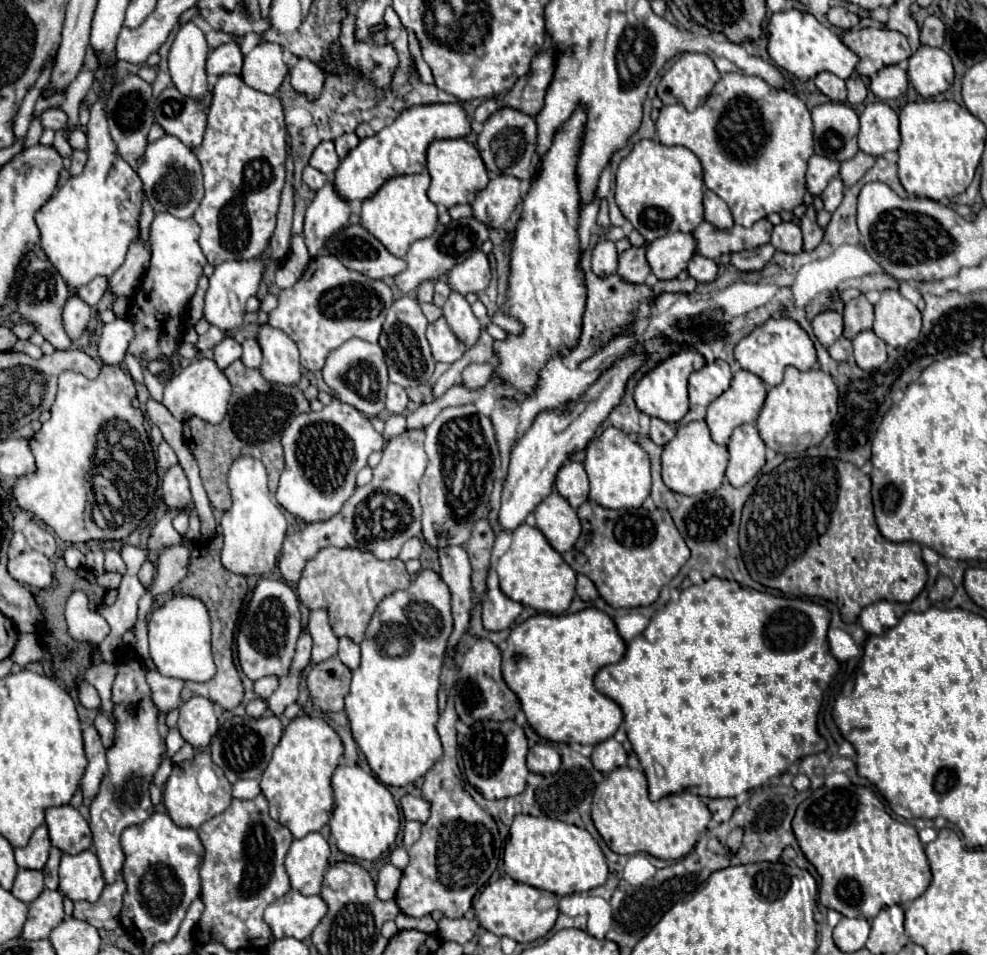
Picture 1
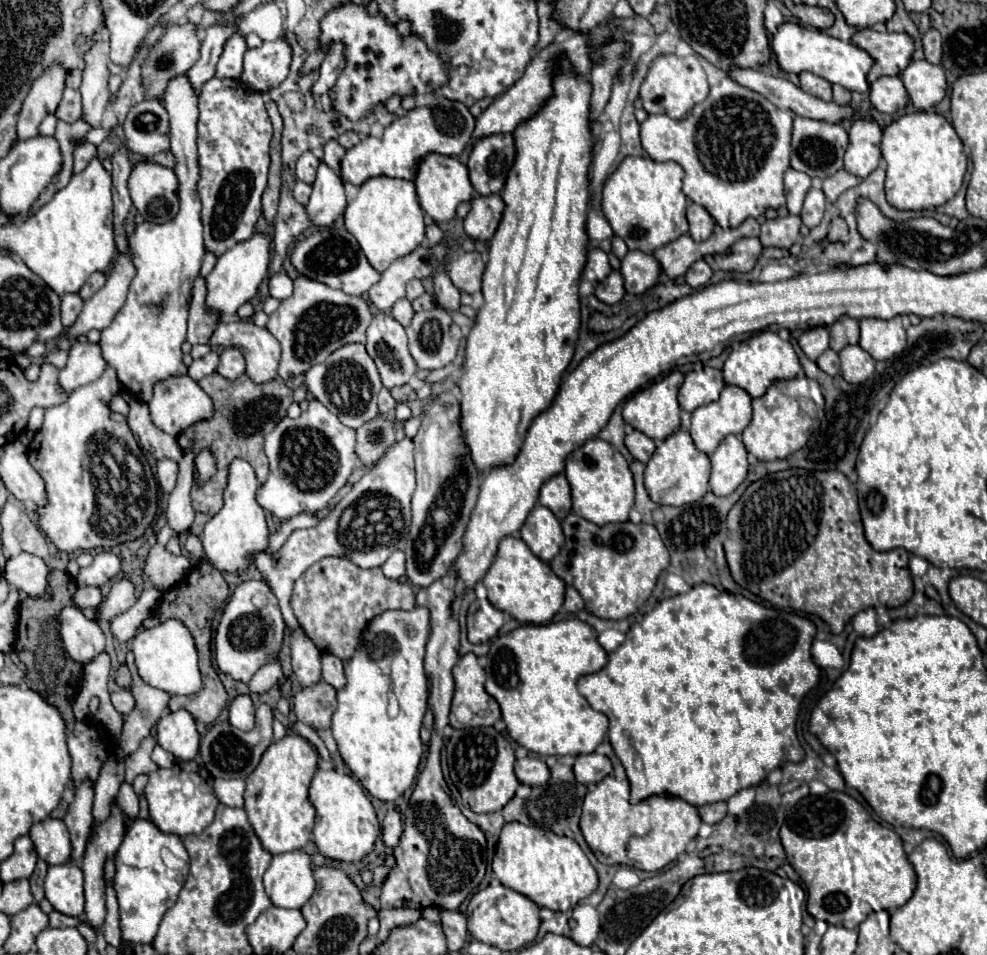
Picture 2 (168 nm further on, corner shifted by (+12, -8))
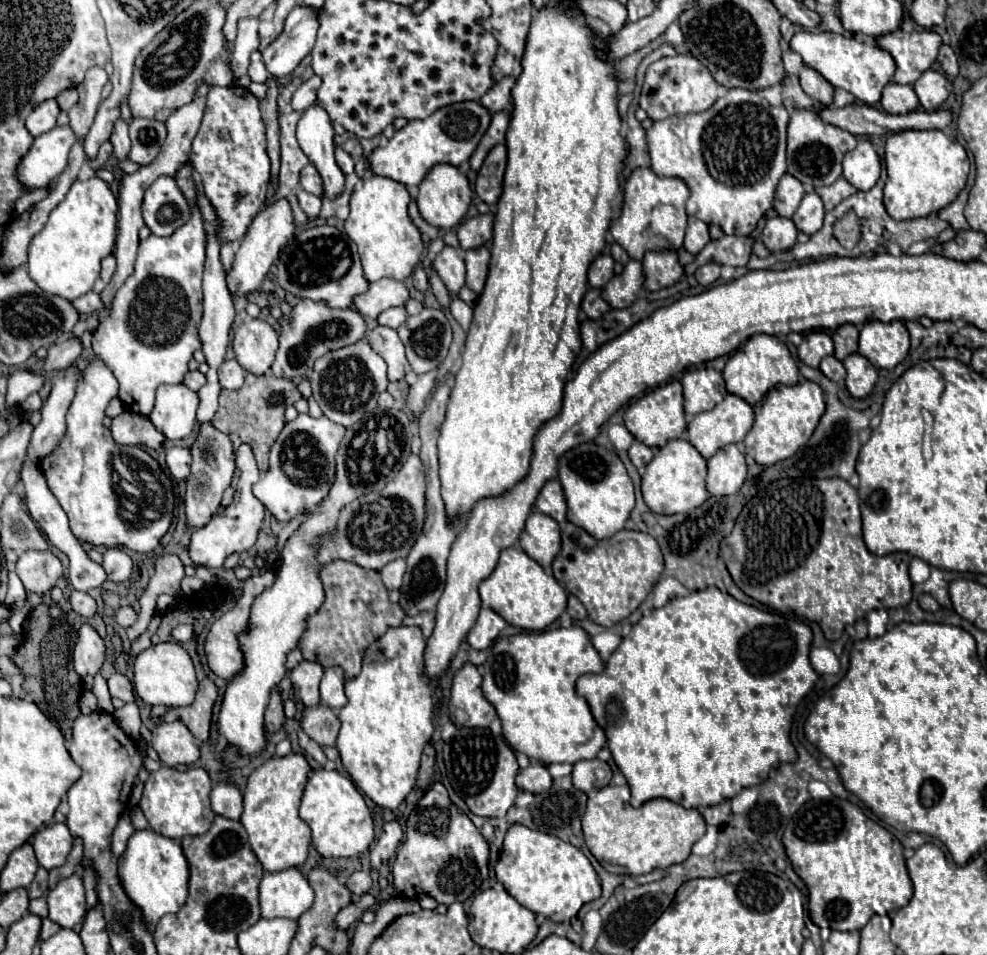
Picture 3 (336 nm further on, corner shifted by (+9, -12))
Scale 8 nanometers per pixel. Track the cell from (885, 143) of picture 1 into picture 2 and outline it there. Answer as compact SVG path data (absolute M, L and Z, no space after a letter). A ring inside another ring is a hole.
M858 118L852 122L848 136L850 144L844 154L844 168L854 176L866 178L880 164L882 158L882 128L874 120Z

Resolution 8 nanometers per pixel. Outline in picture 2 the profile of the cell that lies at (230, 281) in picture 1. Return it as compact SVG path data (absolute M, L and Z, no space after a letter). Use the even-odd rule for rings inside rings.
M254 234L250 240L240 242L232 250L222 254L214 270L206 278L208 308L212 308L212 312L220 312L220 318L234 316L236 310L258 292L260 282L268 274L268 262L270 262L270 240L262 234Z

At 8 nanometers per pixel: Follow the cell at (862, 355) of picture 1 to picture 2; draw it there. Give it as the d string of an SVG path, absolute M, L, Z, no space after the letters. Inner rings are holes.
M858 344L848 346L840 352L840 370L846 382L850 384L862 384L874 374L874 364L876 360L864 352Z

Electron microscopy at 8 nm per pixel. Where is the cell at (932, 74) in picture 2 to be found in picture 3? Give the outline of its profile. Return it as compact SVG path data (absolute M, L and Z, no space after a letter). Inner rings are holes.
M927 70L921 74L921 78L913 86L915 94L919 96L919 102L925 110L937 110L941 104L949 98L953 86L951 82L937 70Z

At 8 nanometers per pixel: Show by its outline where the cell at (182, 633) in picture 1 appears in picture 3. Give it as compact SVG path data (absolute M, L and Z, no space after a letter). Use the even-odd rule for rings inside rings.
M161 642L157 646L143 650L135 658L133 674L135 674L133 676L135 696L149 706L161 704L165 708L175 708L175 706L187 706L191 704L191 700L195 700L195 692L197 692L195 668L185 648L177 642Z

